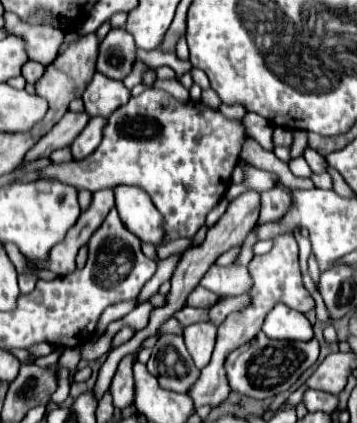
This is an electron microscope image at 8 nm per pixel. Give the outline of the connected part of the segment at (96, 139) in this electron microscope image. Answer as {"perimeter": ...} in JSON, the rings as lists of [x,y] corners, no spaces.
{"perimeter":[[[93,117],[87,123],[87,127],[81,131],[81,135],[71,145],[73,159],[85,159],[87,155],[91,155],[99,147],[99,143],[103,139],[105,125],[107,125],[107,119],[105,117]]]}

